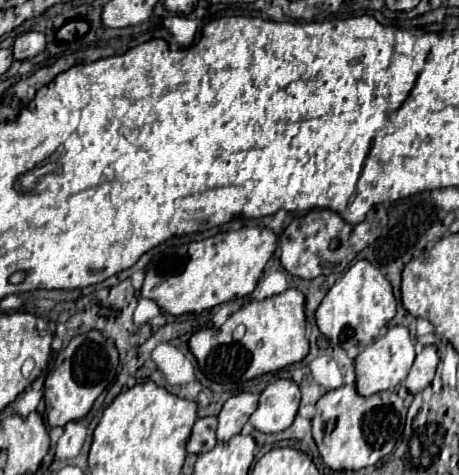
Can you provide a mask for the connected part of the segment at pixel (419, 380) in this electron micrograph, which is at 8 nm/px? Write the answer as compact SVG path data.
M427 345L421 349L421 353L417 353L415 363L405 379L405 387L409 389L409 393L421 393L435 377L435 369L439 365L439 351L435 345Z

